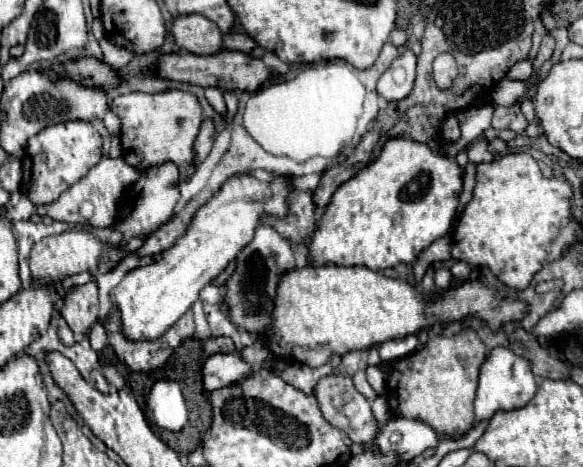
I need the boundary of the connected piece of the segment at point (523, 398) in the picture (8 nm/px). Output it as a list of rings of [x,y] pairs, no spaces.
[[[493,348],[479,372],[479,388],[475,398],[475,422],[491,420],[499,410],[517,410],[523,408],[537,392],[537,380],[531,370],[529,360],[521,360],[509,348]]]

